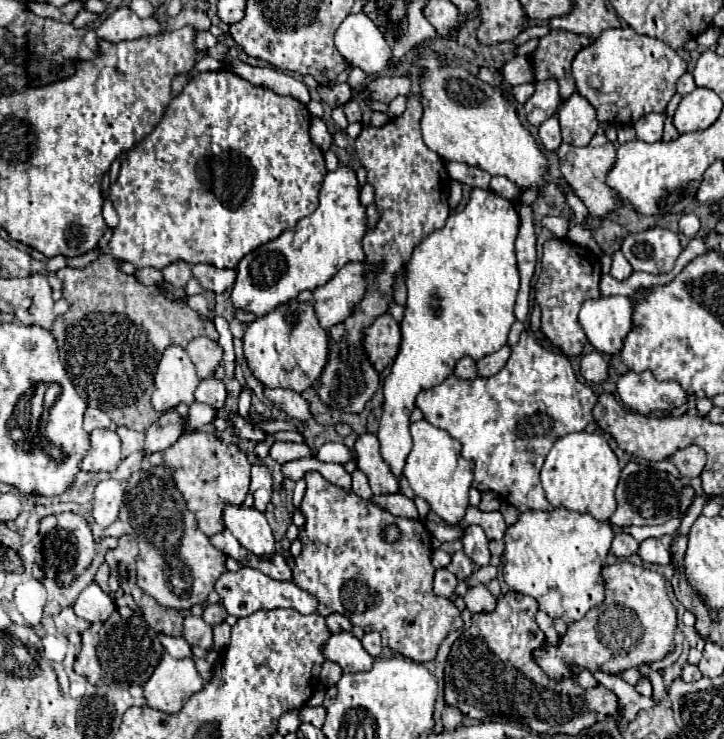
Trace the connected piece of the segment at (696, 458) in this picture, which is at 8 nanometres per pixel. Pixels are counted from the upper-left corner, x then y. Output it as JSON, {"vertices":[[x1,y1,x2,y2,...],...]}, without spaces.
{"vertices":[[686,446,680,448,678,452,674,452,670,456,670,462,676,464,676,468,680,470,682,478,694,478,704,470,706,464,706,452,700,446]]}

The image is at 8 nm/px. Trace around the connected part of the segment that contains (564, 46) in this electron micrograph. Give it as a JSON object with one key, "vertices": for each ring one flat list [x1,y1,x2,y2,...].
{"vertices":[[552,28,550,34,538,40,538,48,530,54,536,80,558,80,562,100,574,94,574,80,570,76,570,64,578,50,586,48,590,38,566,30]]}

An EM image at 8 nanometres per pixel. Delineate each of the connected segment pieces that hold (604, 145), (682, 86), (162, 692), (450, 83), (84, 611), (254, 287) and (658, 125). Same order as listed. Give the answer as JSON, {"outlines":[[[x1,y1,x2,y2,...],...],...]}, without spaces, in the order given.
{"outlines":[[[604,134,594,136,590,140,590,146,582,146,582,148,564,142,558,148,558,158,560,158,560,170,562,170,564,178,574,188,576,196,586,204,588,212,594,218,604,218,606,214,610,214,622,206,618,202,618,194,610,186,606,186,606,174,612,170,614,160,616,160,616,146]],[[690,72,682,74,682,76,678,78,678,82,676,82,676,92,678,92,680,96,690,94,694,88,696,88,696,84,694,84,694,78,692,78,692,74,690,74]],[[164,652,158,668,154,668,150,680,144,684,144,698,150,708,178,712,186,700,202,688,204,680,192,658,178,660]],[[426,48,420,50,414,64,424,68,422,136,430,150,446,162,462,162,482,168,492,176,506,176,520,190,542,190,546,186,548,160,534,136,520,122,514,104,498,88,478,80,464,68,446,68]],[[92,582,88,588,82,590,76,604,72,606,78,618,84,618,86,622,106,622,108,616,116,610,114,600,100,590,96,582]],[[340,164,338,170,328,172,320,190,320,206,316,208,316,212,302,218,294,230,282,232,276,240,270,240,268,244,258,246,256,252,250,252,242,258,242,262,236,268,238,276,230,294,234,308,252,312,254,316,264,316,266,312,274,310,278,304,284,304,296,298,302,290,314,290,324,286,344,264,364,260,362,238,368,228,366,228,366,208,358,202,358,198,360,198,360,190,358,190,358,180,352,168,346,168,344,164]],[[646,114,640,120,634,122,636,134,642,142,658,142,662,140,662,126,664,126,664,114]]]}

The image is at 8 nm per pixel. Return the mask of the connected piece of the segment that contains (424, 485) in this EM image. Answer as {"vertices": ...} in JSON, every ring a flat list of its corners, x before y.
{"vertices":[[426,420,414,422,410,426,410,434,412,450,404,466,404,476,408,478,410,488,416,496,424,498,430,504,430,510,436,512,446,524,458,524,468,508,468,490,474,480,474,462,460,454,460,444,446,430,436,428]]}

